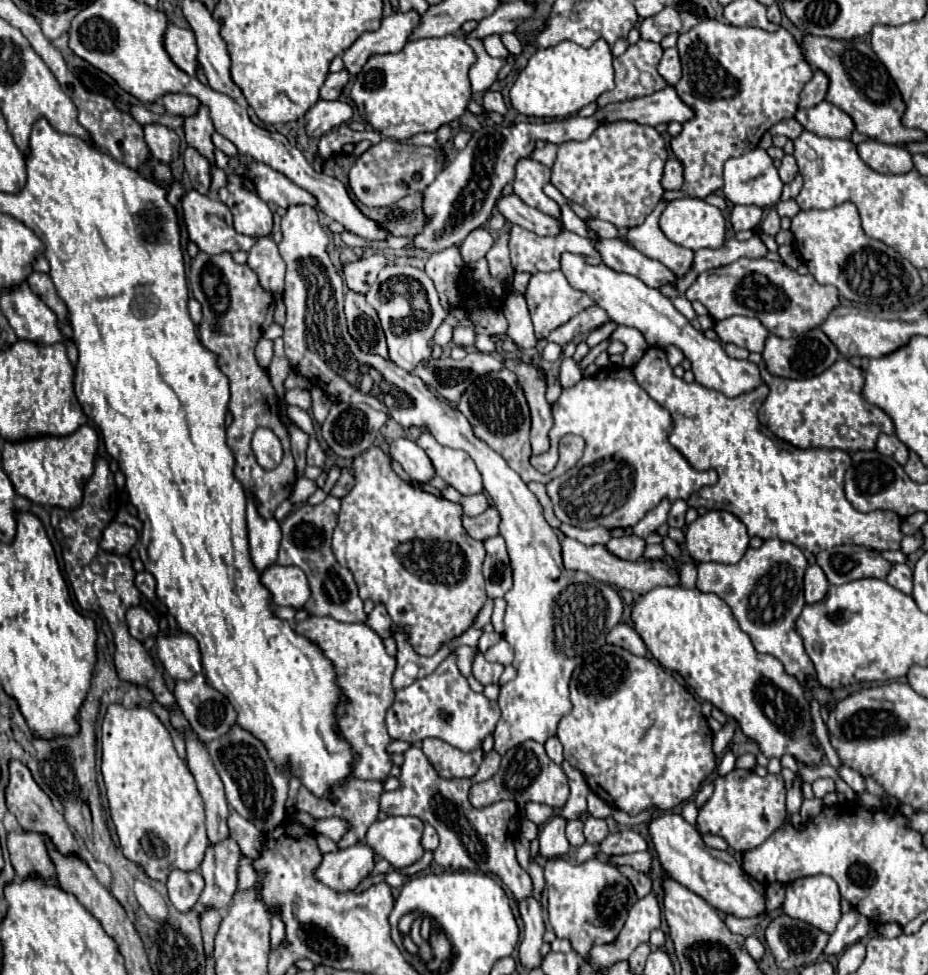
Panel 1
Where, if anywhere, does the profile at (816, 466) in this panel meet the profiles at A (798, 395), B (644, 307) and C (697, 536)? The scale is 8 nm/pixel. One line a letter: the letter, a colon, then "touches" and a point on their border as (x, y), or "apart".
A: touches (786, 440)
B: touches (722, 392)
C: touches (734, 516)

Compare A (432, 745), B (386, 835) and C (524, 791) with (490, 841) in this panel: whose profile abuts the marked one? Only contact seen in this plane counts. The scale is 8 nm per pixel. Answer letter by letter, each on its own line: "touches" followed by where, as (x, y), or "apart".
A: touches (454, 777)
B: touches (408, 815)
C: touches (493, 802)

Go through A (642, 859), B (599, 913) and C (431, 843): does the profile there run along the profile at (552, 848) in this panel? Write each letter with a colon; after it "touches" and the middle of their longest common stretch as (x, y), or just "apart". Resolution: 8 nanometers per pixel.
A: apart
B: touches (557, 856)
C: apart

